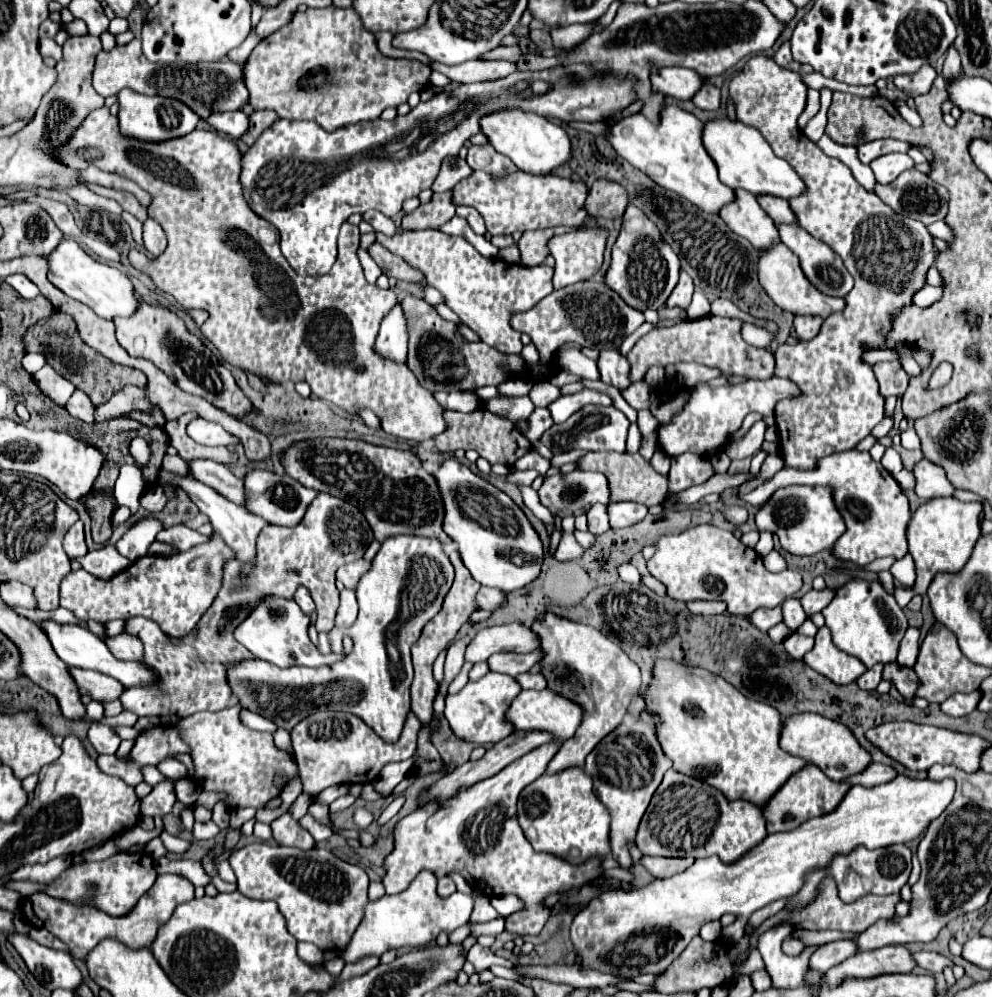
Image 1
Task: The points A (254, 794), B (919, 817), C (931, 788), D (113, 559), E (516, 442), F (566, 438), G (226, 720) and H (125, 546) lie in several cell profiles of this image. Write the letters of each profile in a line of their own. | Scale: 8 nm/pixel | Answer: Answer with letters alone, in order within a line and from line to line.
A G
B C
D
E
F
H

